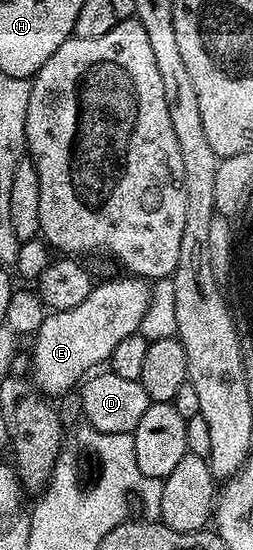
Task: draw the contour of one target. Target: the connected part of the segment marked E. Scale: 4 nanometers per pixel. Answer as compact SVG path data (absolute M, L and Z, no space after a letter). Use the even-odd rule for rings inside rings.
M136 277L124 278L98 282L91 289L87 301L75 305L75 309L46 314L43 325L39 325L37 334L31 339L31 382L42 395L60 397L72 392L90 372L108 364L119 341L142 330L141 322L149 311L150 284Z

